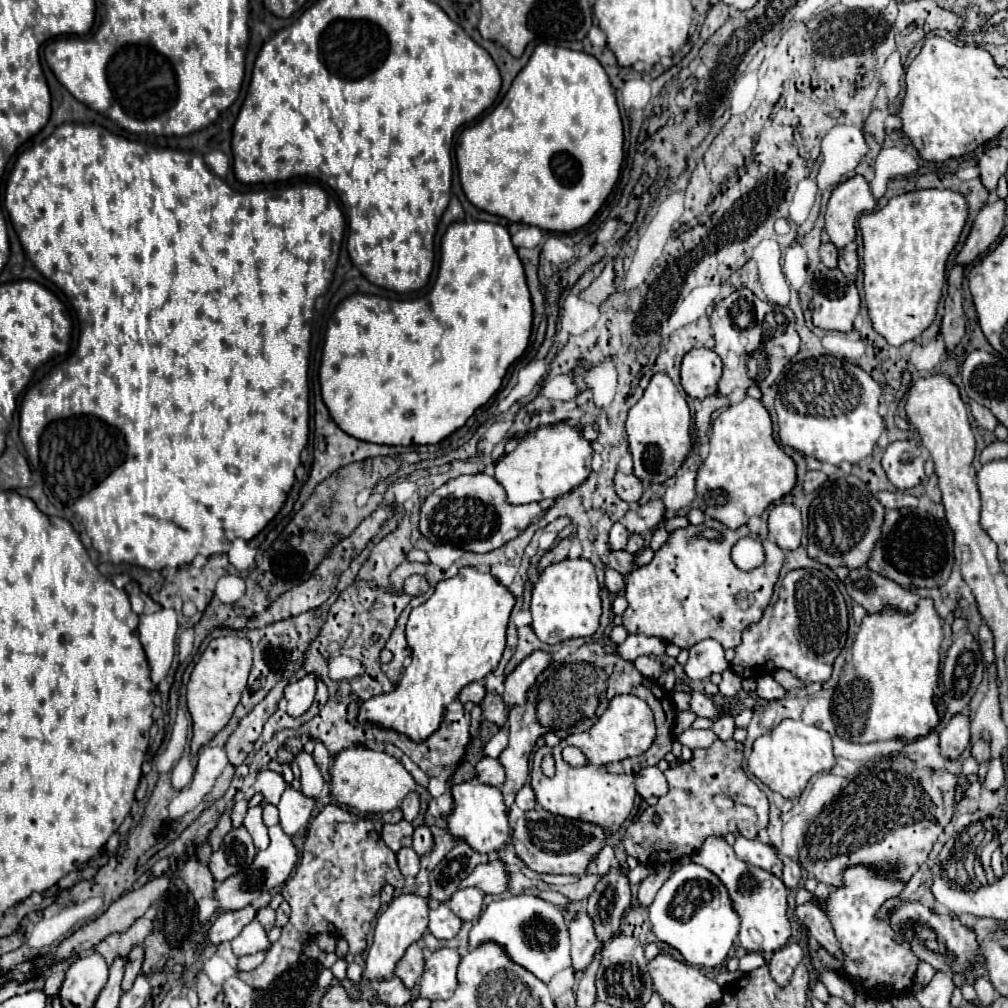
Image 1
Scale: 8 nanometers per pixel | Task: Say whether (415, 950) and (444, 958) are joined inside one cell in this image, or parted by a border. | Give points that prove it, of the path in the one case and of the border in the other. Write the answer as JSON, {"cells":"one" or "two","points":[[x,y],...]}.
{"cells":"two","points":[[417,988],[418,982],[420,981],[425,968],[428,952]]}

